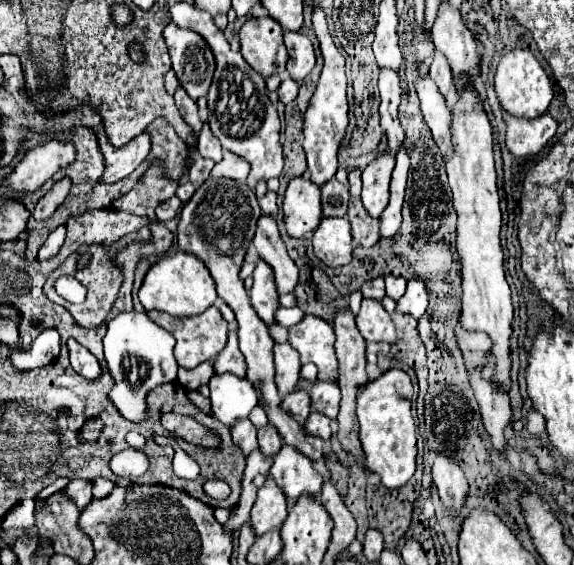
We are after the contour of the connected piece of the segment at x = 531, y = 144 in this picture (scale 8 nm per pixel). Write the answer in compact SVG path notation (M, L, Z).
M505 114L505 126L507 148L513 156L539 154L541 148L555 136L557 130L557 122L549 114L543 114L535 120Z

